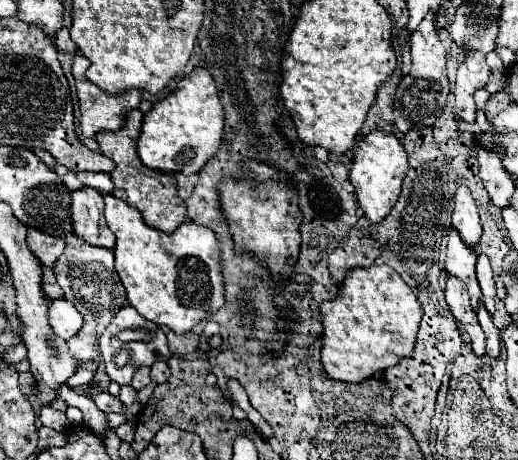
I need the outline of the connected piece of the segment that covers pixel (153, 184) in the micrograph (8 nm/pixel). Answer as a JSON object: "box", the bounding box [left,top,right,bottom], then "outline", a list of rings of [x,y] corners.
{"box":[95,109,187,233],"outline":[[[133,109],[127,115],[127,123],[119,131],[101,131],[95,135],[95,141],[99,143],[101,153],[107,155],[109,159],[113,159],[117,165],[115,171],[111,173],[113,195],[123,199],[131,207],[139,209],[139,213],[143,215],[143,221],[149,227],[165,231],[165,233],[173,233],[187,219],[185,201],[177,195],[177,183],[175,183],[173,175],[153,171],[141,163],[141,159],[135,151],[137,137],[141,131],[141,123],[143,123],[143,113],[139,109]]]}

